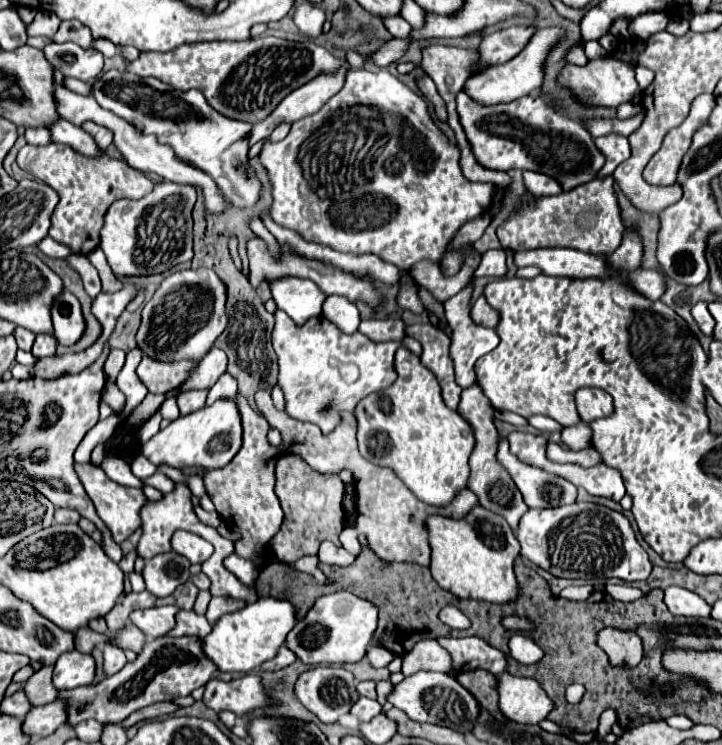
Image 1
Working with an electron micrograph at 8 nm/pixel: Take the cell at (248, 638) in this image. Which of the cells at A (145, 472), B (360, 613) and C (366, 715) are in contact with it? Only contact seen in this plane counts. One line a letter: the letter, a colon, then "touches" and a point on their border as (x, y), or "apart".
A: apart
B: touches (289, 632)
C: apart

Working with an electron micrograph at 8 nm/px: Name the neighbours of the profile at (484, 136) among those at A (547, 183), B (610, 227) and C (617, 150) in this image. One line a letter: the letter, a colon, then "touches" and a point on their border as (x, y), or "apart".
A: touches (546, 174)
B: touches (578, 185)
C: touches (602, 157)

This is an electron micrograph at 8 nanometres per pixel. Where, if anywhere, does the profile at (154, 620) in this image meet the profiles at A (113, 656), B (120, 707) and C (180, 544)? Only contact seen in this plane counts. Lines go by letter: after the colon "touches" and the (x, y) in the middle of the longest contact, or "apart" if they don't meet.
A: apart
B: touches (156, 637)
C: apart

